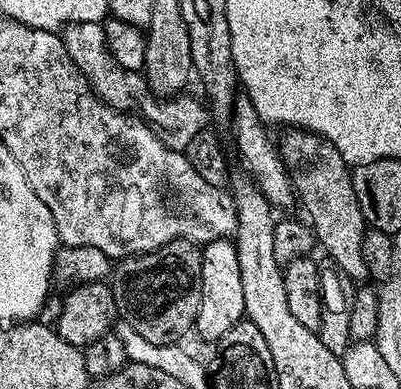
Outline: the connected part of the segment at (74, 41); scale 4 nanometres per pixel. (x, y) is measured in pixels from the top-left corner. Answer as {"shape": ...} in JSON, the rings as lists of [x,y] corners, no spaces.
{"shape":[[[76,21],[73,25],[65,25],[63,40],[71,59],[77,68],[85,74],[89,86],[93,88],[97,98],[107,103],[112,109],[124,113],[139,114],[142,121],[160,137],[161,142],[172,149],[182,151],[189,148],[202,136],[205,124],[211,121],[206,106],[201,105],[193,97],[174,95],[162,99],[154,94],[145,80],[144,72],[136,69],[125,69],[109,50],[104,24],[100,21]]]}

